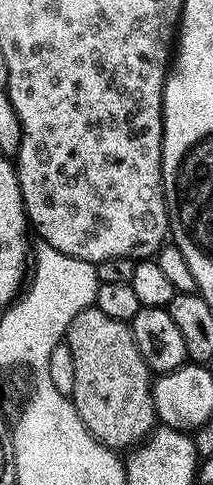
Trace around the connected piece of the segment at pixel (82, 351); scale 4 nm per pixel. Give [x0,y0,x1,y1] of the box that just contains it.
[64,308,158,452]

